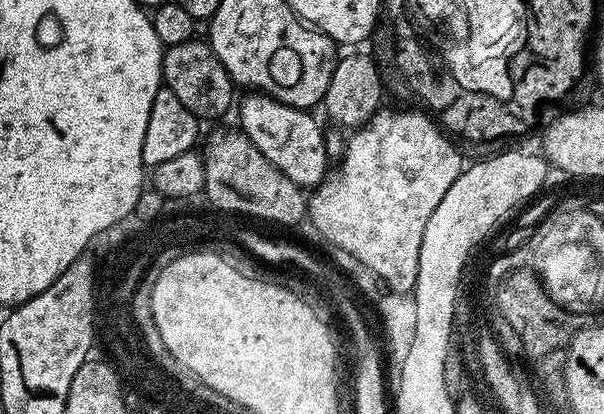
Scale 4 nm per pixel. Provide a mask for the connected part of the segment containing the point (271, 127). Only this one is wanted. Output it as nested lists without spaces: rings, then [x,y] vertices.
[[[247,93],[243,100],[238,100],[239,123],[241,130],[269,157],[289,181],[304,189],[319,186],[328,174],[327,143],[323,140],[323,131],[317,120],[302,107],[290,107],[266,93]]]

